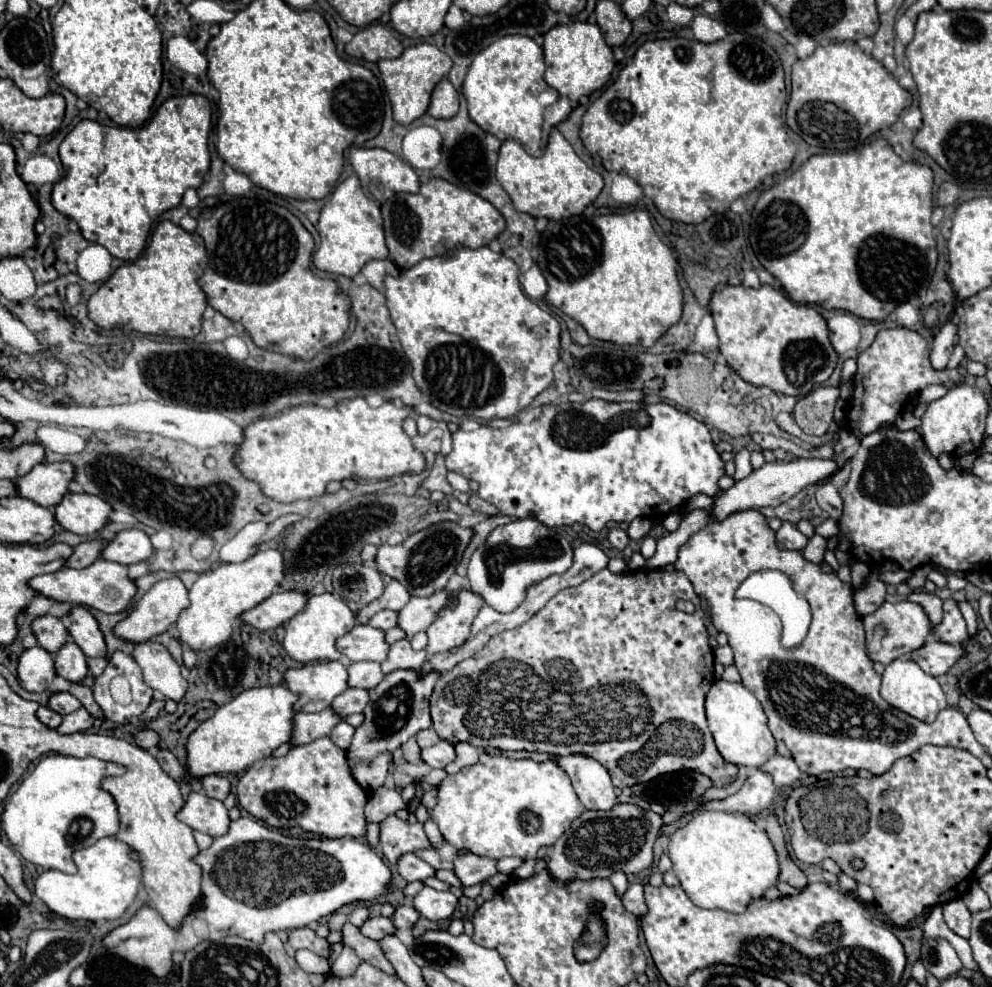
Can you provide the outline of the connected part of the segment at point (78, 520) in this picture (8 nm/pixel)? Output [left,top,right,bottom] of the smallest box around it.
[56,493,112,535]

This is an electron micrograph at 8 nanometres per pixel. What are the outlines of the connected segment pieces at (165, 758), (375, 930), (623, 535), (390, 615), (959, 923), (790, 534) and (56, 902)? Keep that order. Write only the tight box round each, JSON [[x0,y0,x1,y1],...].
[[154,749,184,781],[360,917,396,941],[608,527,628,549],[368,609,398,629],[942,899,972,937],[776,521,808,551],[34,837,142,919]]

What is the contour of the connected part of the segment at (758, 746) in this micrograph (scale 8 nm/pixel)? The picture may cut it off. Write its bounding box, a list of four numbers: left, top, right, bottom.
[706,679,776,767]

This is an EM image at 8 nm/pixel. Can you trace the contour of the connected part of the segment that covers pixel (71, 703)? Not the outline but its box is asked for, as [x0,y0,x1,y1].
[48,693,82,715]

